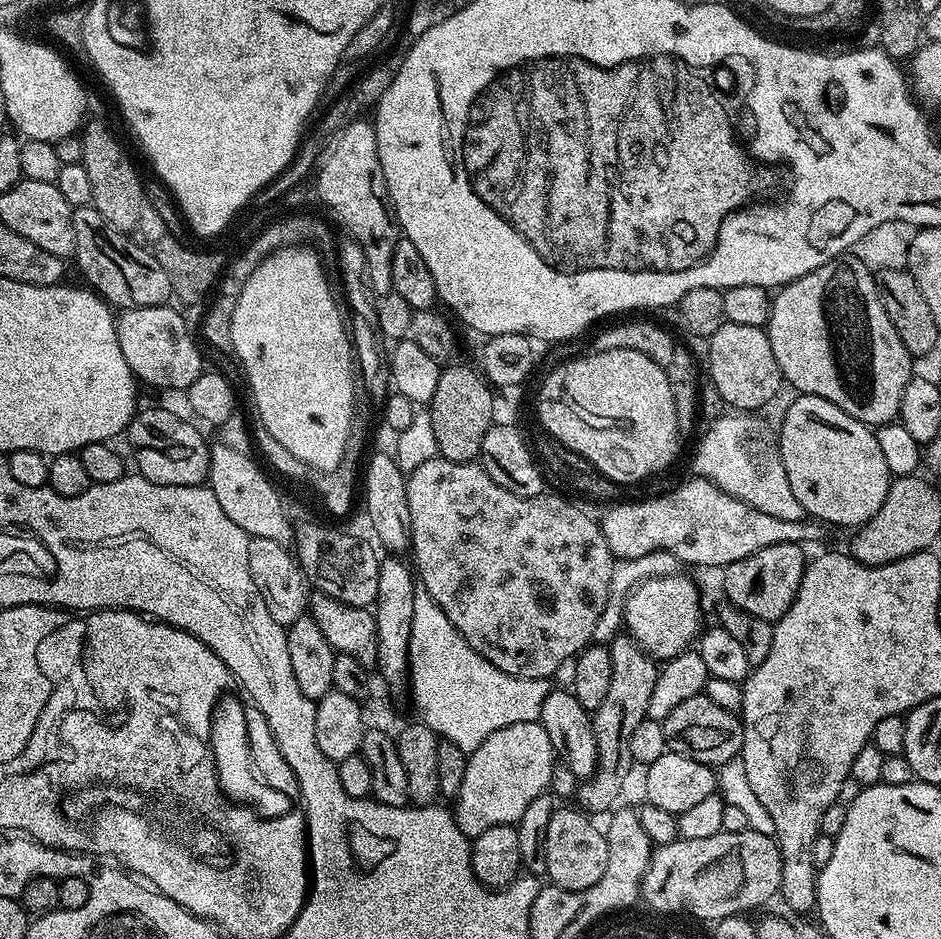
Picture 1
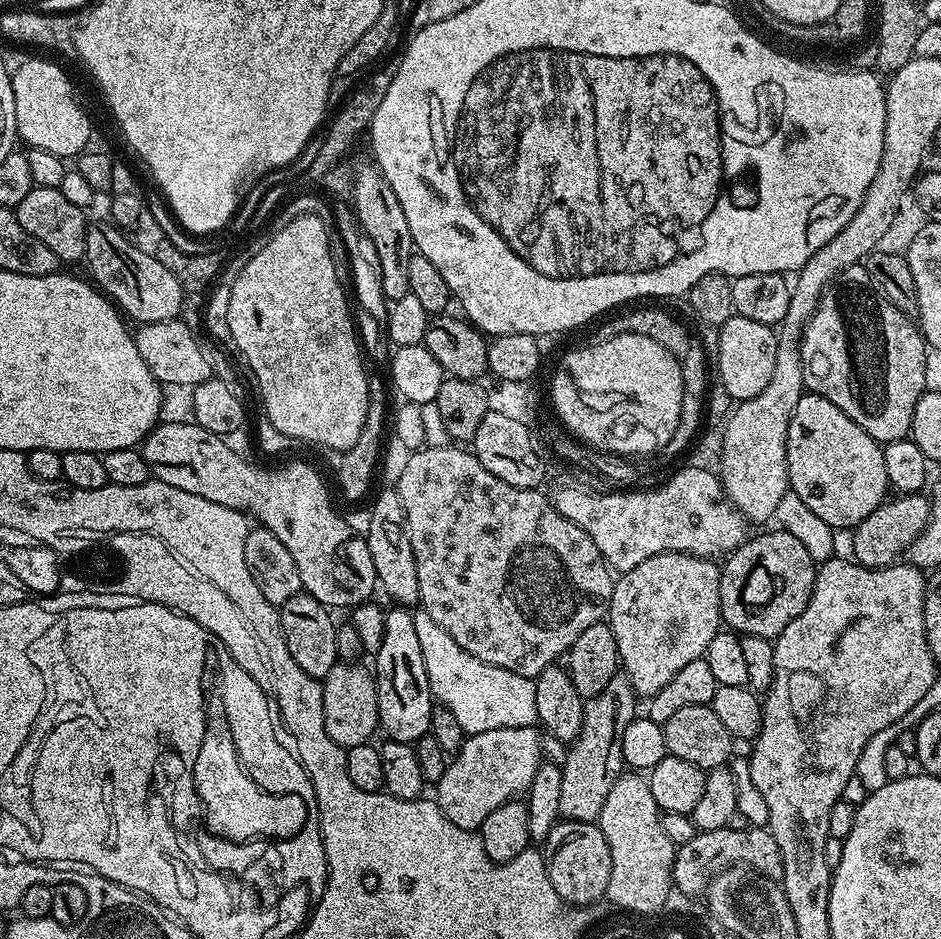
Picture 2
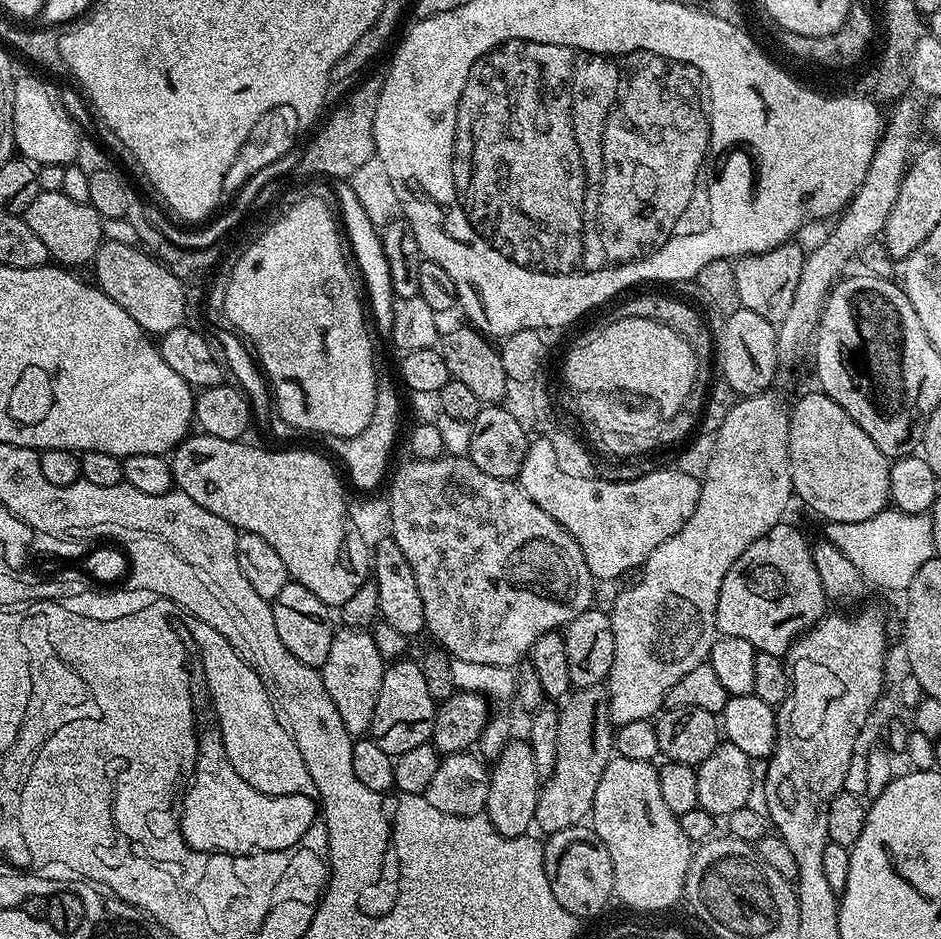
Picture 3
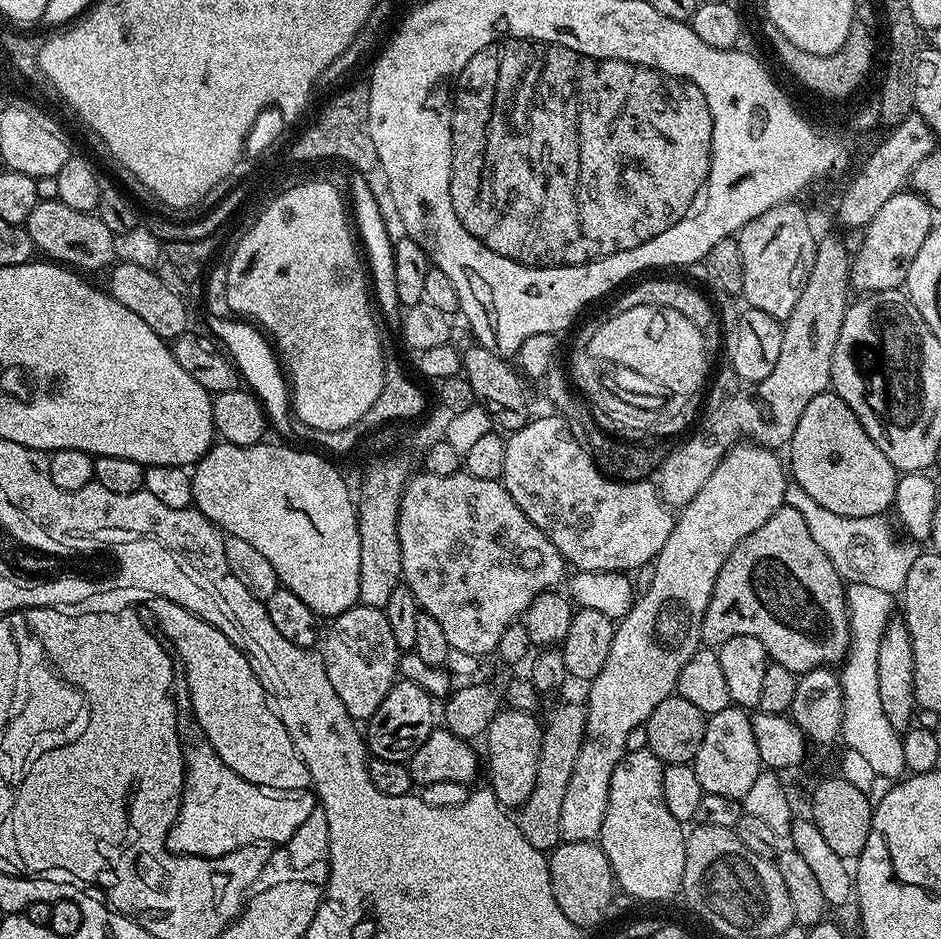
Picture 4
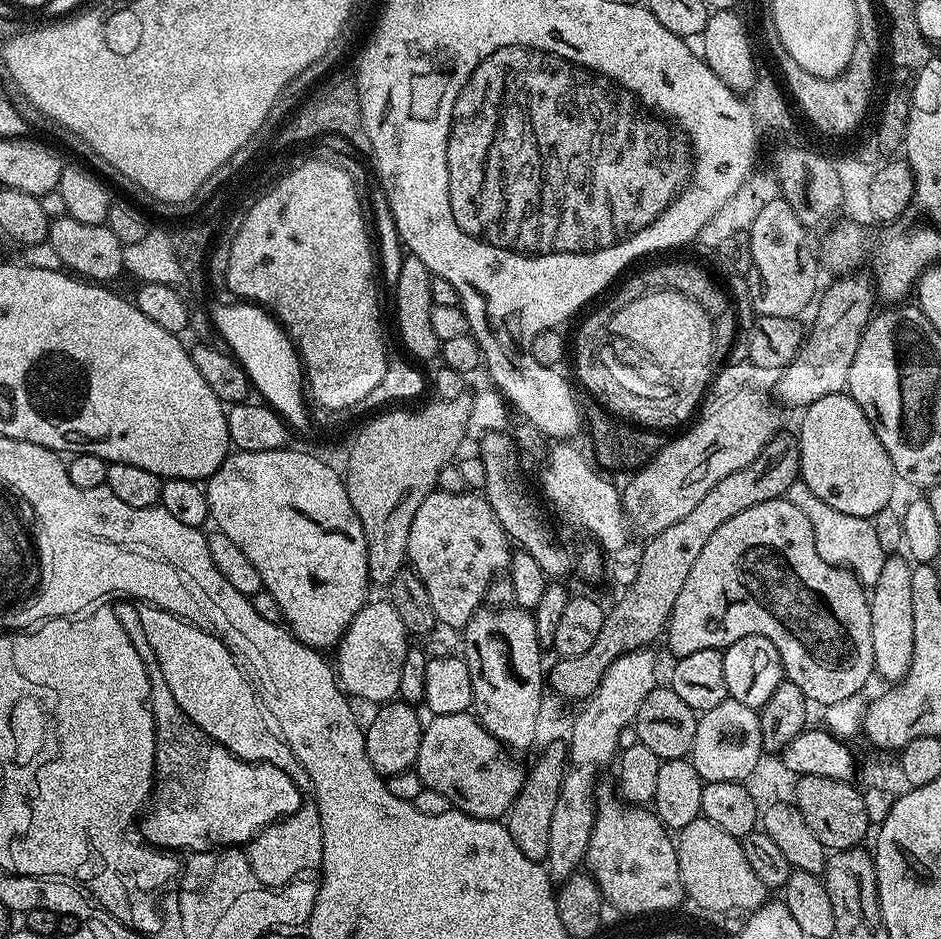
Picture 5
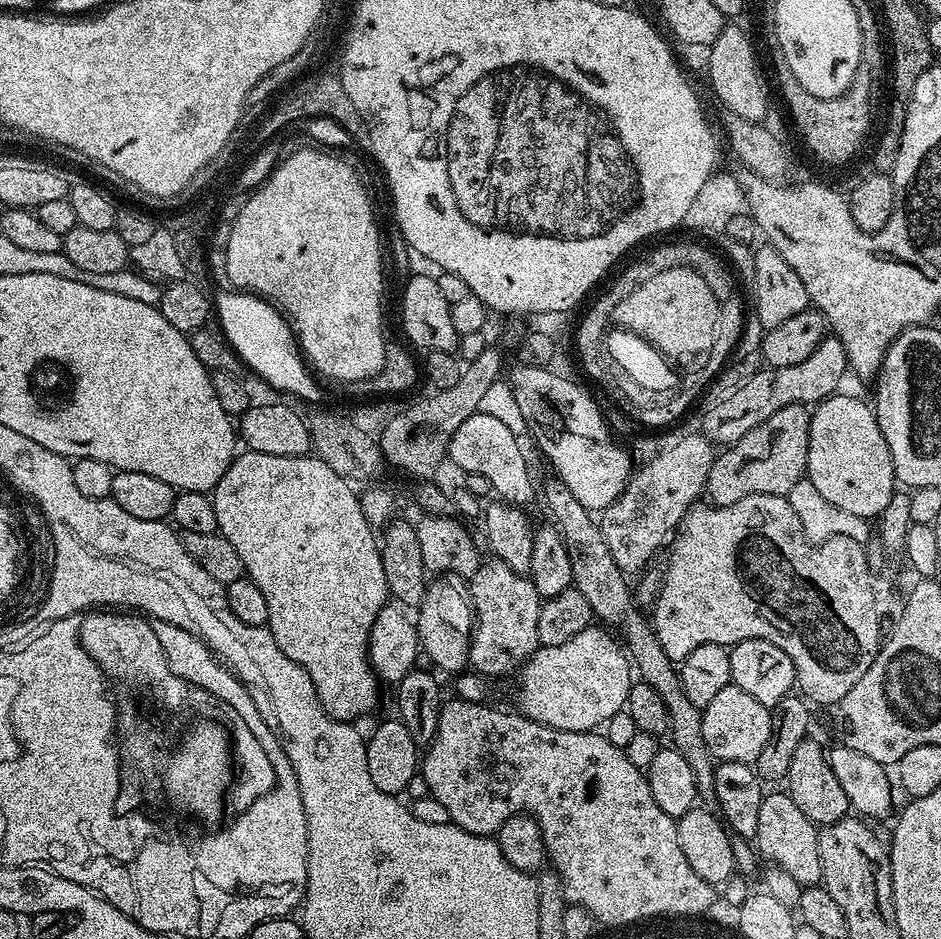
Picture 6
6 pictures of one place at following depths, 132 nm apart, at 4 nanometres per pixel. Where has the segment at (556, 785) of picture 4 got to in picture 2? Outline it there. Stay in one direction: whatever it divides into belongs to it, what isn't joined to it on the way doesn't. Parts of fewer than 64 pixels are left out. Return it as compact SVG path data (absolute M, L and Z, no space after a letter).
M623 674L610 678L602 694L584 700L580 733L567 749L568 757L562 760L562 794L558 810L563 819L587 824L599 821L610 786L614 786L626 768L622 758L622 734L638 715L636 703L636 691L630 686L630 678Z

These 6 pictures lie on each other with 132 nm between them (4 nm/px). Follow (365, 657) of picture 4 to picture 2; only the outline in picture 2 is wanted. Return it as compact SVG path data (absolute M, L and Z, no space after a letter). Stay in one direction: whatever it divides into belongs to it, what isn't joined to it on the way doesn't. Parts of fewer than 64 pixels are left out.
M338 662L330 670L330 674L326 674L323 678L324 697L322 698L322 710L326 718L326 734L330 734L330 738L334 738L334 742L342 749L350 749L359 744L367 744L373 739L372 735L377 735L380 719L378 718L378 694L376 693L376 682L371 671L368 672L364 668L359 668L361 665L356 662Z

